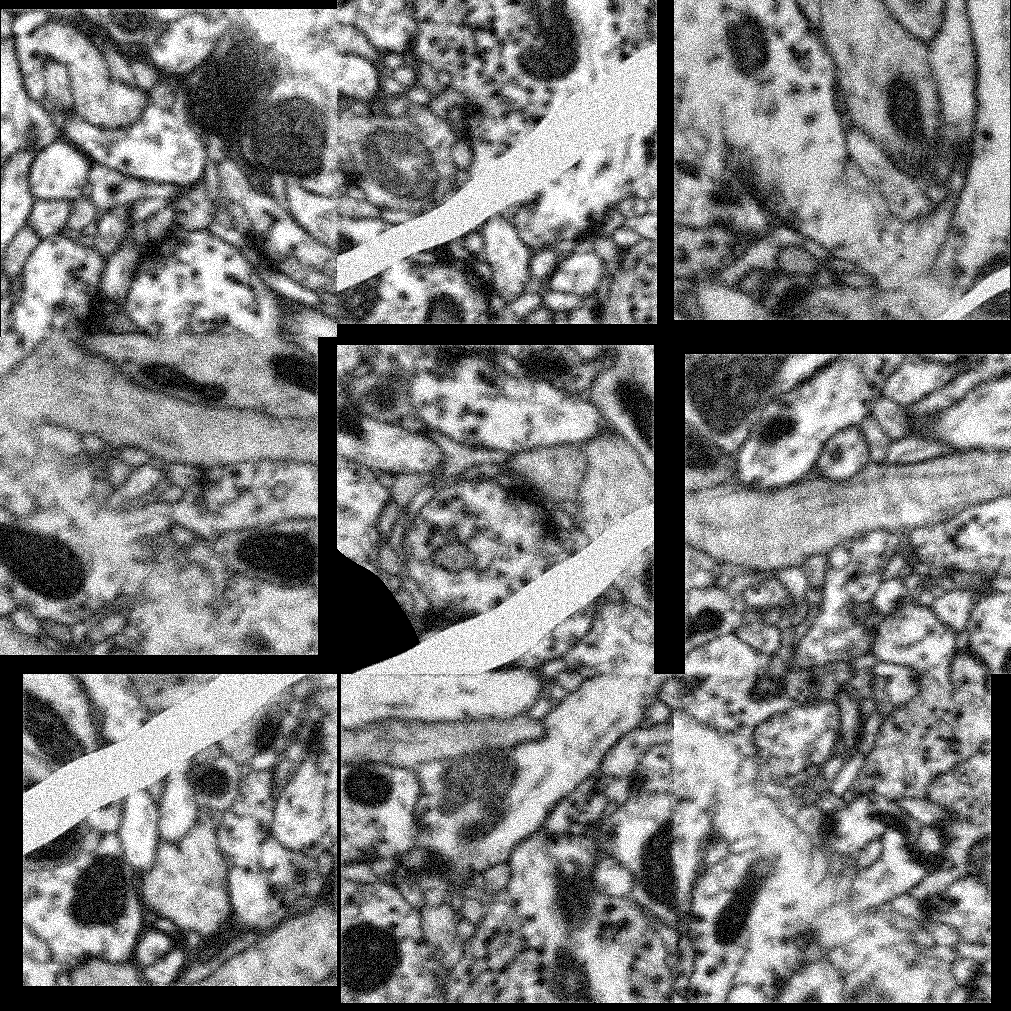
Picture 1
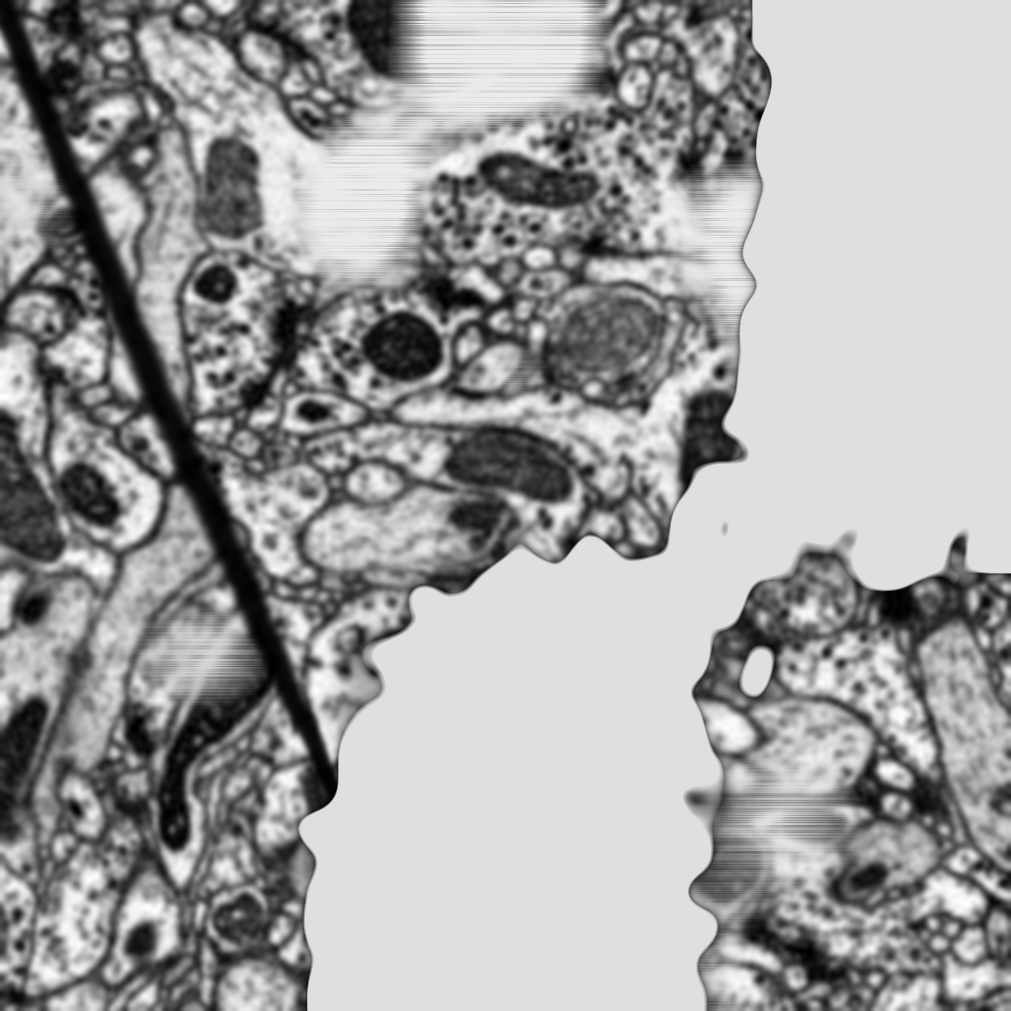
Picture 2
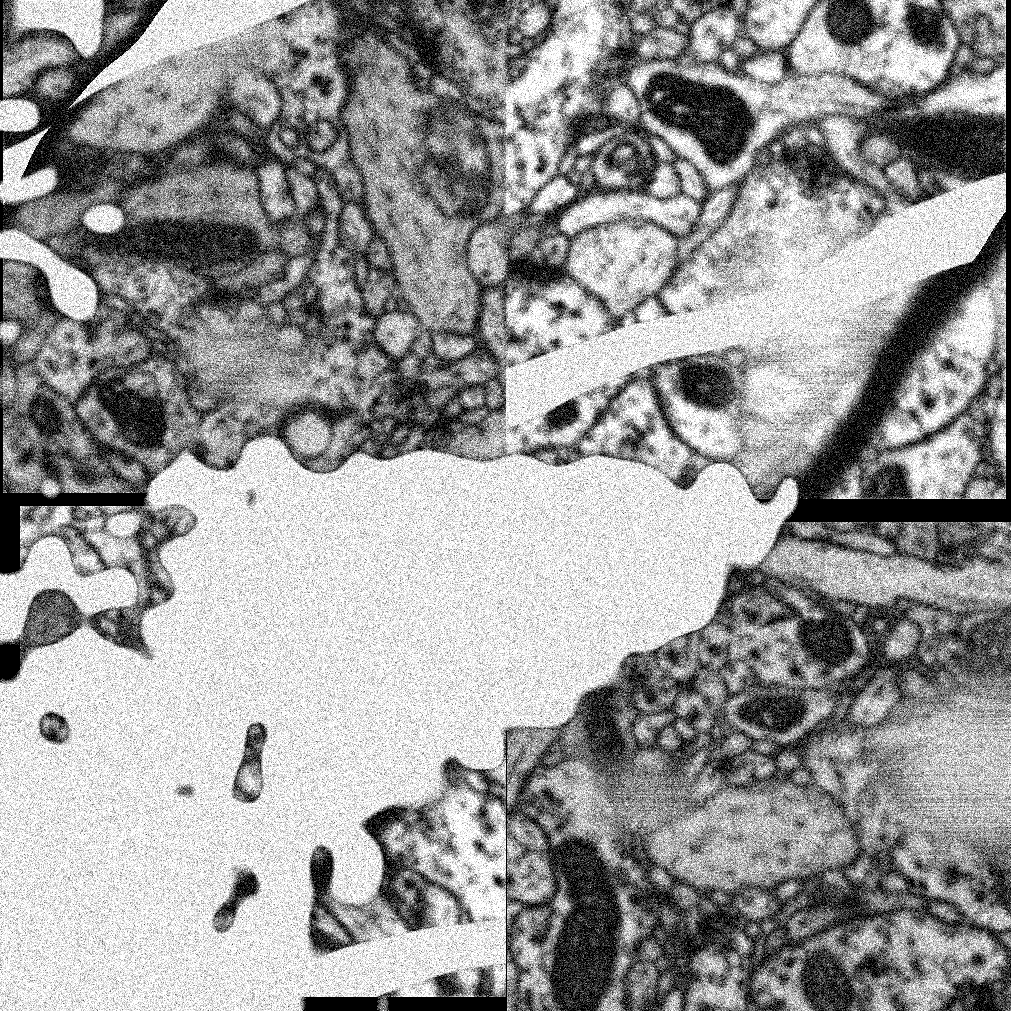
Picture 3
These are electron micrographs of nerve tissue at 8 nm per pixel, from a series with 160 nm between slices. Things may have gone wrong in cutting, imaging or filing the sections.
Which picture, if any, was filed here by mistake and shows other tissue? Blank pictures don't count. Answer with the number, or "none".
none

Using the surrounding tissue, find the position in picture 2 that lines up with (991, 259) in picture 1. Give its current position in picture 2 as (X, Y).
(668, 452)

